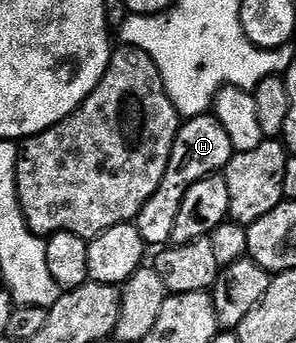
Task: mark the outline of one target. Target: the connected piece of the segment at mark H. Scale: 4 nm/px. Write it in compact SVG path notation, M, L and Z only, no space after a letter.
M208 112L188 118L180 125L179 135L175 138L171 159L167 165L165 176L145 207L145 212L135 217L133 225L139 229L143 241L148 247L168 245L173 236L173 227L177 221L177 208L183 199L183 191L188 190L197 180L210 174L226 171L231 155L236 153L233 144L226 134L225 128L215 118L214 113Z

